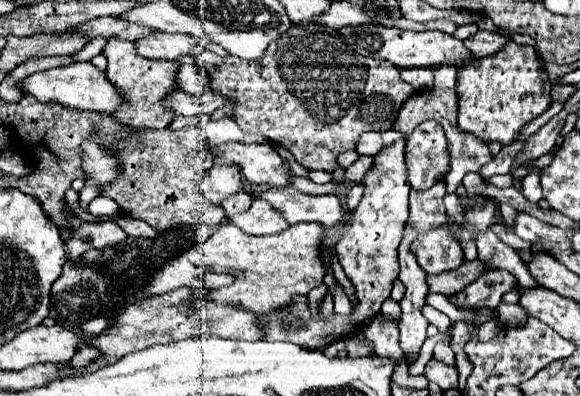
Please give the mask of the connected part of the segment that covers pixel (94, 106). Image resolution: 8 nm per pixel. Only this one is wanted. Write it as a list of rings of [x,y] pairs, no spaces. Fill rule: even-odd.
[[[73,63],[73,65],[67,65],[67,67],[57,67],[57,69],[47,69],[47,71],[41,71],[41,73],[33,73],[21,83],[21,89],[25,93],[35,95],[43,103],[57,101],[57,103],[61,103],[65,107],[71,107],[71,109],[89,109],[89,111],[99,111],[99,113],[109,113],[109,115],[115,115],[125,103],[125,97],[109,81],[107,73],[99,71],[91,63]]]

